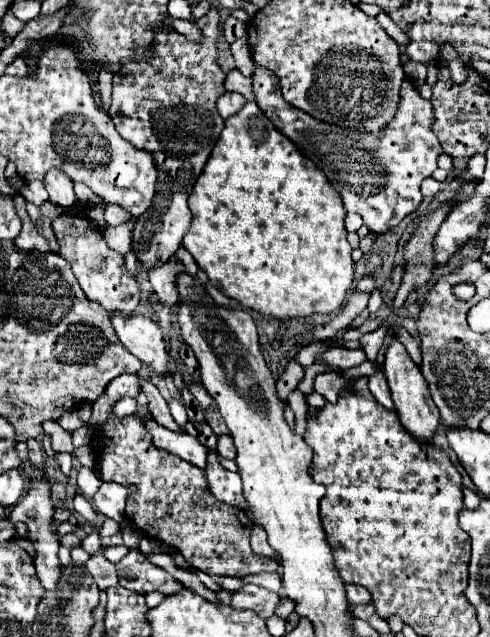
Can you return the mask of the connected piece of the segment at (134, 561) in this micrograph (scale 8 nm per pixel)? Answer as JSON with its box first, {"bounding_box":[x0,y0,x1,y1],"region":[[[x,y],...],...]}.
{"bounding_box":[116,550,186,594],"region":[[[130,550],[118,564],[116,564],[120,584],[134,592],[162,592],[162,594],[176,594],[182,592],[186,586],[176,582],[164,568],[152,564],[142,552]]]}

